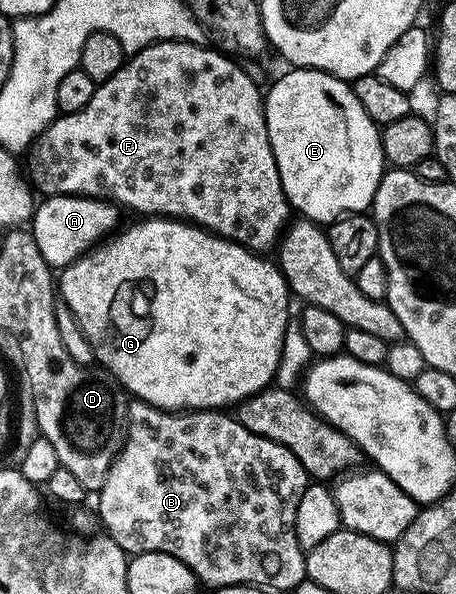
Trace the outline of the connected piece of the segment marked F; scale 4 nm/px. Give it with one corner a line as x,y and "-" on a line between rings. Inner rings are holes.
165,40
148,46
143,52
133,53
122,68
116,70
116,74
112,74
112,78
95,87
92,98
88,98
88,106
59,115
36,137
28,149
28,155
25,157
27,160
24,160
25,175
39,193
42,191
43,197
96,196
99,200
111,201
123,209
131,208
134,212
142,212
138,214
146,218
185,220
214,233
215,236
222,236
225,240
235,240
251,252
269,253
269,248
271,251
277,245
291,223
292,209
284,194
284,186
280,182
280,170
272,154
266,129
263,93
261,91
258,93
253,78
240,65
233,64
230,60
233,59
223,54
217,47
189,44
183,40

